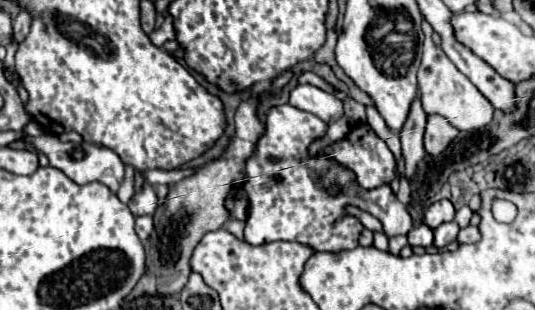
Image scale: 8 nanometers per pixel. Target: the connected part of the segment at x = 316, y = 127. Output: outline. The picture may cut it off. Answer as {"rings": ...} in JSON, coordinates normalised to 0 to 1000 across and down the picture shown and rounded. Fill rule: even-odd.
{"rings":[[[520,339],[497,365],[493,435],[482,455],[482,487],[460,519],[460,629],[467,629],[467,694],[460,706],[456,771],[464,784],[486,790],[527,771],[572,784],[606,816],[658,806],[669,794],[679,726],[665,700],[647,700],[643,661],[669,661],[703,706],[718,706],[718,752],[725,765],[763,758],[770,706],[759,661],[733,629],[725,597],[699,616],[677,616],[662,590],[662,565],[654,565],[654,552],[639,552],[639,539],[606,506],[576,506],[576,468],[602,442],[606,423],[609,397],[598,377],[546,339]],[[505,506],[523,519],[508,526]],[[512,565],[523,565],[527,584],[516,590]]]}

